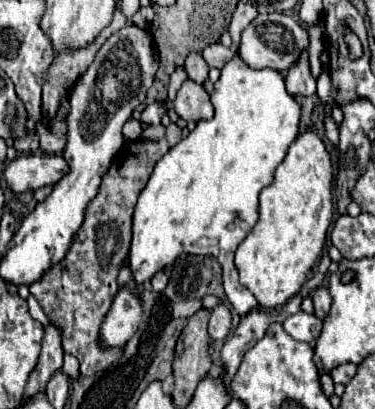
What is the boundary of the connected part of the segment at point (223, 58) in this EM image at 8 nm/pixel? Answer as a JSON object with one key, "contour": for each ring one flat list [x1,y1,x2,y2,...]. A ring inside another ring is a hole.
{"contour":[[215,42,215,44,209,44,205,50,203,50,203,58,209,66,213,68,223,68,231,58,233,58,233,48,225,48,221,42]]}

